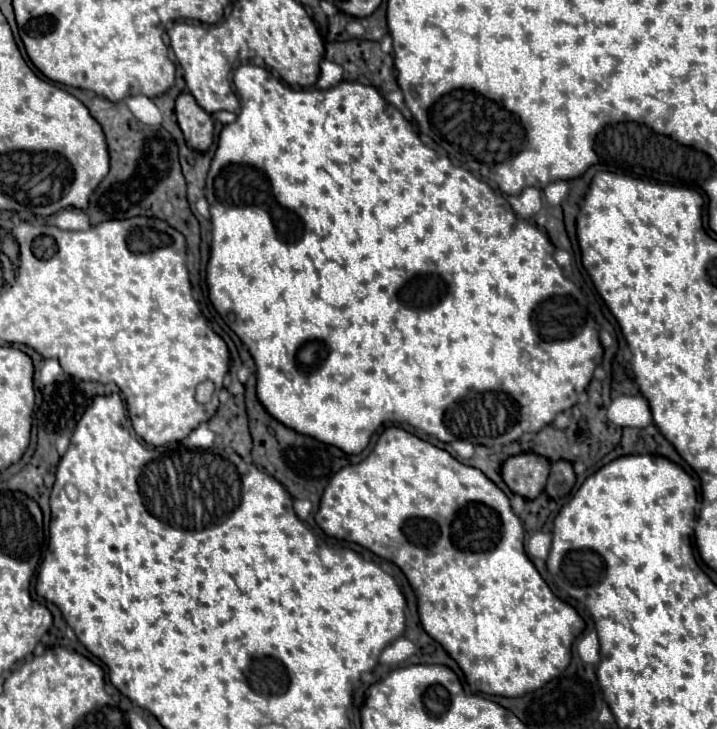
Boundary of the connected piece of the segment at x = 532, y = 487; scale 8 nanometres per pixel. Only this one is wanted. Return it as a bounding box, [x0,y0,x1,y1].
[501,452,551,500]

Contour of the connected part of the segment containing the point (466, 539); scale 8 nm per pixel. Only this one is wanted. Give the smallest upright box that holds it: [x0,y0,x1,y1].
[315,426,585,696]

